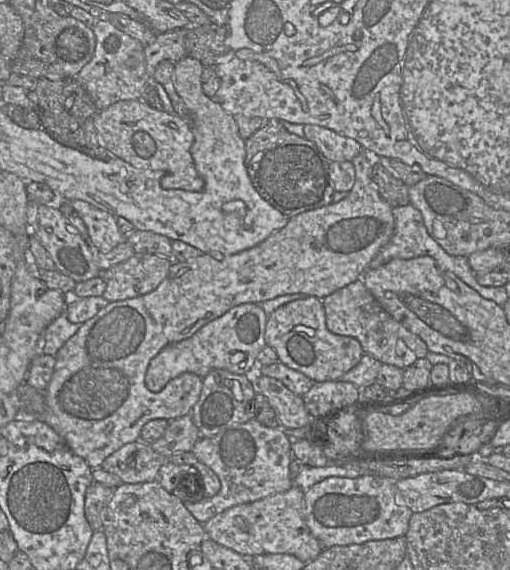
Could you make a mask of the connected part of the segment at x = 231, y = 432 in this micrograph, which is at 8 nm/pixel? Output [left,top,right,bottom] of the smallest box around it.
[184,418,293,524]

